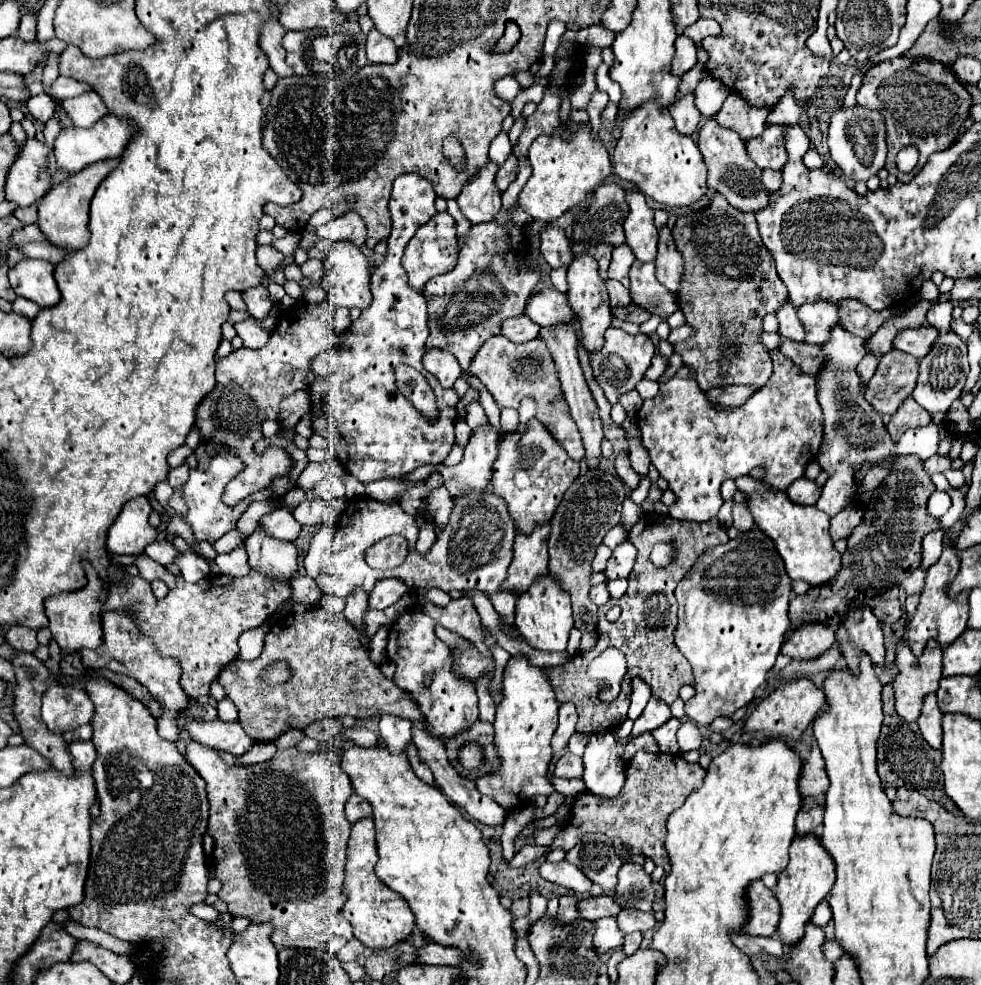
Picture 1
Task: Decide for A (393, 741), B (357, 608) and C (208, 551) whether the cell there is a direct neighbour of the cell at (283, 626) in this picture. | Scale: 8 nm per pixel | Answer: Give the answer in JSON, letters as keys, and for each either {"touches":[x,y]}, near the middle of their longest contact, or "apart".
{"A":{"touches":[398,715]},"B":{"touches":[357,632]},"C":"apart"}

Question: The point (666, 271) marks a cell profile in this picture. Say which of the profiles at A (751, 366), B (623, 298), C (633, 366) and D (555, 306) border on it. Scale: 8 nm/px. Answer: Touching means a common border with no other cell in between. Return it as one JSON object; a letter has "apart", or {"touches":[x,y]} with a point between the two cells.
{"A":{"touches":[682,259]},"B":"apart","C":"apart","D":"apart"}

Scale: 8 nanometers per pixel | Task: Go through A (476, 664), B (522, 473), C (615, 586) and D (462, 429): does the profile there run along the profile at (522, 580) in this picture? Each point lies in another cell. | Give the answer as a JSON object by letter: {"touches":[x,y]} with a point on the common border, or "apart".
{"A":"apart","B":{"touches":[532,528]},"C":"apart","D":"apart"}

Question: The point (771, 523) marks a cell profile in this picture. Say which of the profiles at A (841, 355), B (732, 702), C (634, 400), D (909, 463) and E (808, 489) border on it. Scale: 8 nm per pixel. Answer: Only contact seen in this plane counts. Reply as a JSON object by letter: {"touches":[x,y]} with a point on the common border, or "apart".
{"A":{"touches":[822,510]},"B":{"touches":[776,550]},"C":"apart","D":{"touches":[831,577]},"E":{"touches":[795,501]}}

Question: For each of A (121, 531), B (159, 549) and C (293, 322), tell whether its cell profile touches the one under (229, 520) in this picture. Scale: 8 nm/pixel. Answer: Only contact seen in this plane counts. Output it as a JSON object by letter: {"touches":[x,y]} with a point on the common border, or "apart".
{"A":"apart","B":"apart","C":{"touches":[223,446]}}

